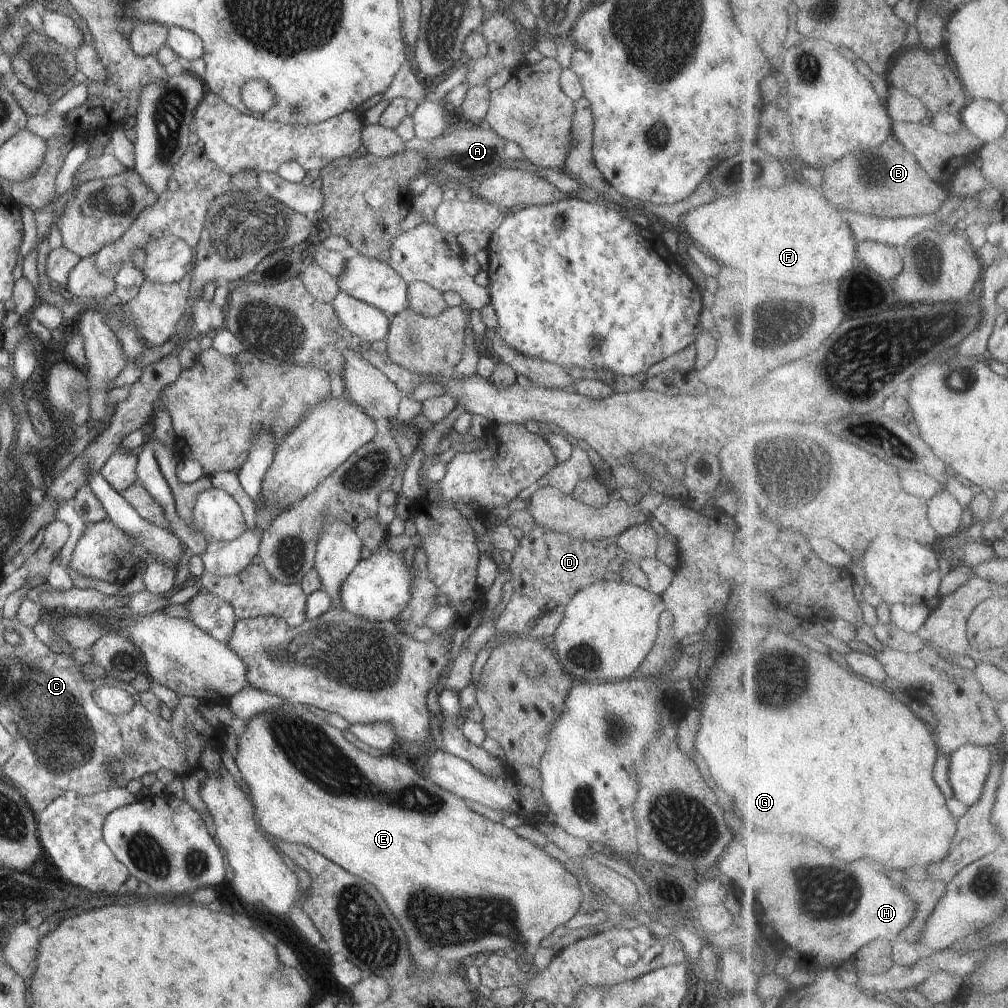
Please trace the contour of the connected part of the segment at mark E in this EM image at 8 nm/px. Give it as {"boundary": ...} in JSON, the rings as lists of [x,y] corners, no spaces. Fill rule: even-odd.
{"boundary":[[[285,702],[277,708],[270,708],[252,716],[247,720],[245,731],[237,738],[237,754],[235,757],[236,766],[242,774],[242,780],[246,782],[250,789],[250,798],[255,808],[254,818],[259,824],[260,830],[265,832],[268,837],[273,840],[284,840],[290,844],[299,844],[307,846],[312,850],[322,854],[328,860],[338,864],[344,870],[351,872],[366,882],[370,882],[372,886],[376,886],[382,894],[382,898],[386,900],[390,912],[396,916],[396,920],[402,924],[406,936],[408,936],[408,948],[412,957],[412,968],[416,972],[416,978],[420,982],[428,982],[430,976],[436,972],[436,964],[440,959],[447,961],[460,960],[474,954],[487,955],[497,950],[504,950],[518,957],[526,953],[523,966],[529,971],[536,970],[534,965],[534,955],[541,947],[540,942],[544,938],[548,938],[557,926],[564,925],[572,916],[578,913],[578,908],[582,902],[582,892],[578,877],[575,873],[570,873],[564,867],[564,862],[552,857],[542,848],[536,846],[532,842],[518,836],[514,829],[506,827],[502,823],[495,823],[490,819],[472,811],[465,803],[464,799],[448,792],[446,789],[432,784],[426,775],[423,774],[415,765],[402,756],[384,756],[380,753],[368,754],[360,748],[356,748],[350,742],[344,731],[324,722],[322,718],[310,712],[308,707],[302,705],[291,705]],[[446,918],[448,922],[452,922],[452,930],[454,936],[470,936],[470,938],[452,938],[452,942],[446,938]],[[502,922],[506,922],[510,926],[510,930],[506,934],[502,934]]]}

